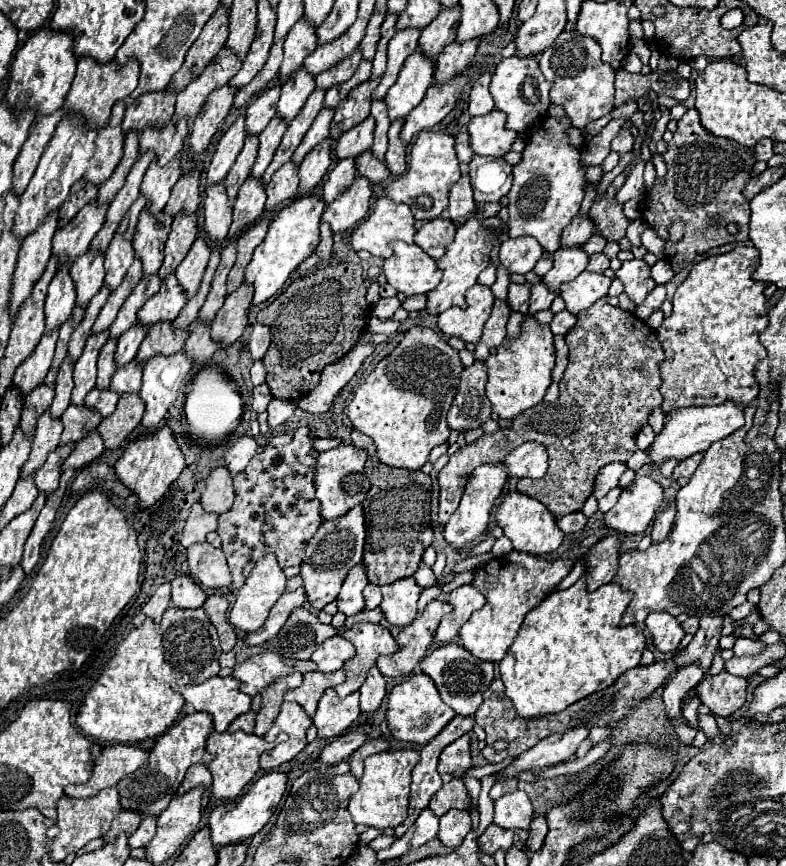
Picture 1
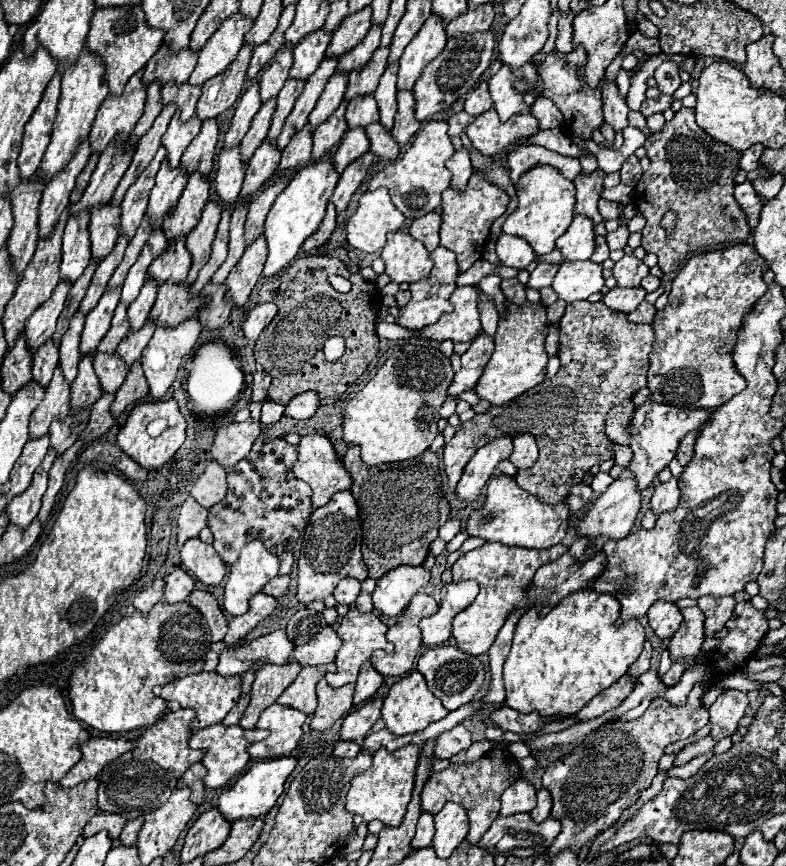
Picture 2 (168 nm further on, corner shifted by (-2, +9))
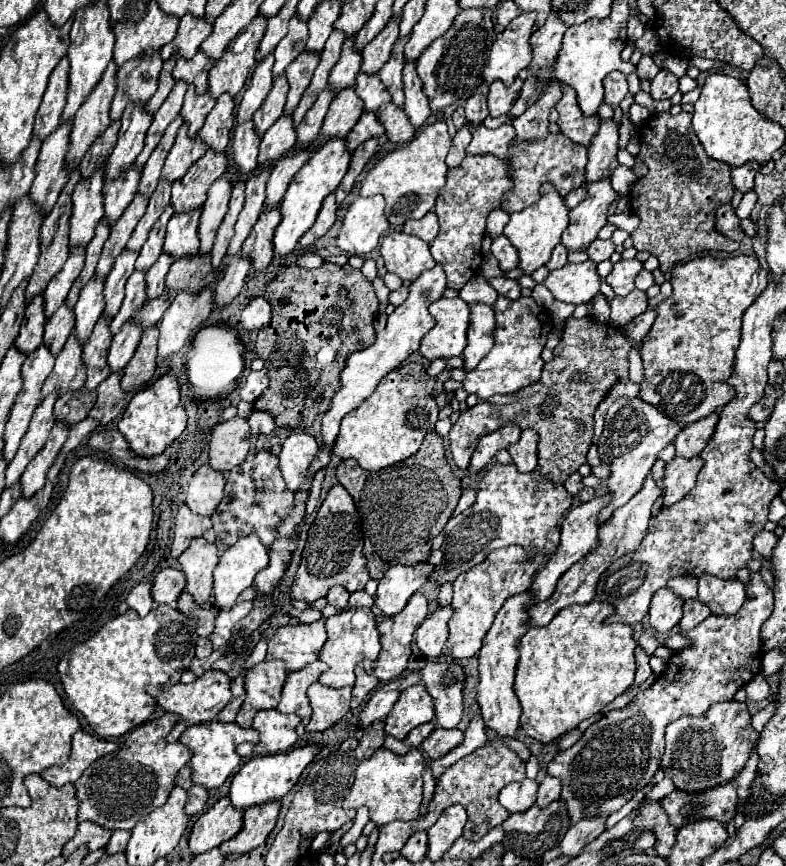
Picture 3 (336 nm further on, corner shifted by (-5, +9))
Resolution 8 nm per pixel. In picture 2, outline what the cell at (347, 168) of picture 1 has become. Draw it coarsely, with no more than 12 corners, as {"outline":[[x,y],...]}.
{"outline":[[364,128],[344,134],[336,154],[336,170],[342,172],[370,150]]}

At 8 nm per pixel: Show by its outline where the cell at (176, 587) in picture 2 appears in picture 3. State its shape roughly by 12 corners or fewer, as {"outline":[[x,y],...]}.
{"outline":[[159,570],[153,580],[157,604],[177,604],[185,574]]}

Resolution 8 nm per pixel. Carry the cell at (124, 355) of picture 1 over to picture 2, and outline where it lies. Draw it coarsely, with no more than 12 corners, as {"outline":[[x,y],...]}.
{"outline":[[148,278],[128,306],[132,330],[142,328],[156,302],[158,282]]}

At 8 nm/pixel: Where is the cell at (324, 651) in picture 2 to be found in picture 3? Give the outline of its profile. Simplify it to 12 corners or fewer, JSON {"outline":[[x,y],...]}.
{"outline":[[325,618],[281,626],[267,660],[297,672],[319,660],[327,642]]}

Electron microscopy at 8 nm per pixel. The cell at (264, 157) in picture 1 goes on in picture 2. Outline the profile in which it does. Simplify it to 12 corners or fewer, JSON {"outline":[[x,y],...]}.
{"outline":[[286,80],[278,94],[268,140],[276,142],[286,116],[304,90],[302,80]]}

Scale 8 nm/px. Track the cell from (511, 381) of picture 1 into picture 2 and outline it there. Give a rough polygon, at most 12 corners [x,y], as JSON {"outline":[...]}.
{"outline":[[510,304],[478,398],[504,404],[546,378],[542,304]]}

